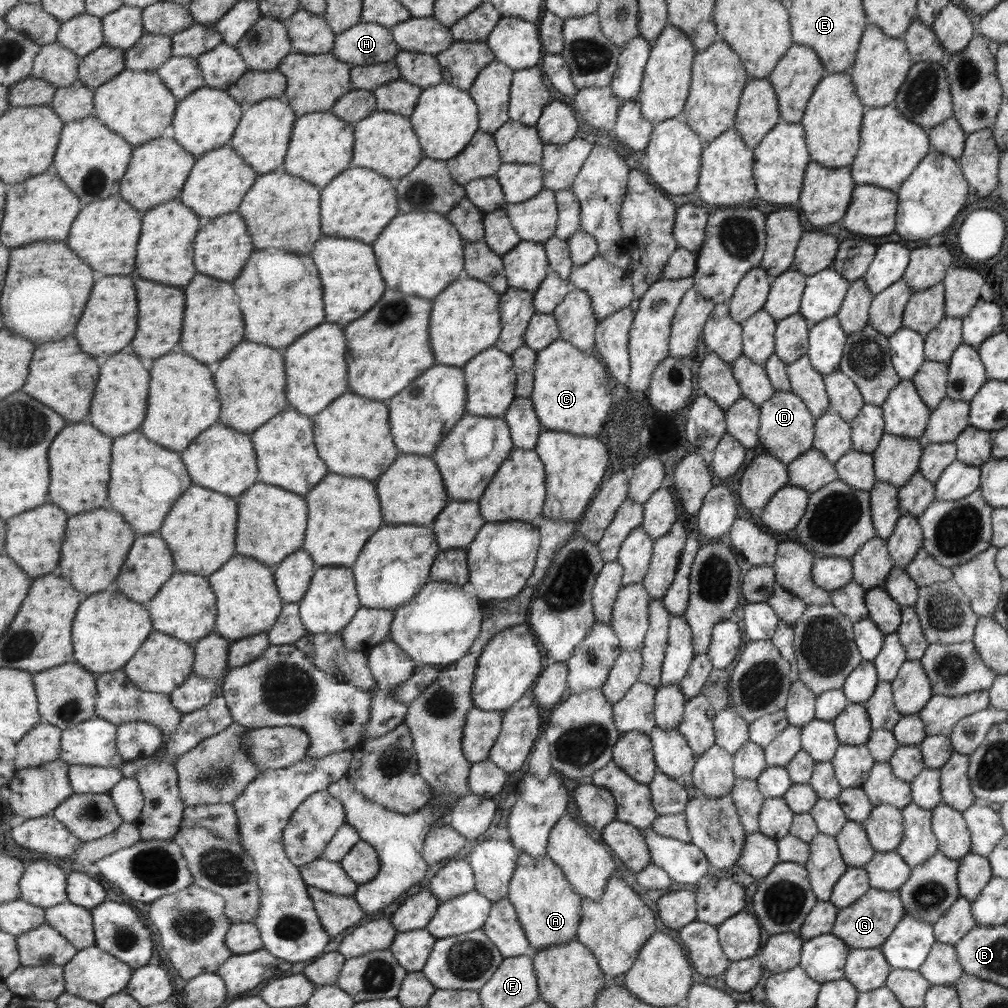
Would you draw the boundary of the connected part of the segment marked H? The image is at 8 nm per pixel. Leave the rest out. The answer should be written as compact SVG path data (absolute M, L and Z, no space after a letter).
M363 22L352 26L349 30L336 36L336 48L332 54L343 62L352 65L377 65L395 59L400 53L400 47L393 38L392 31L386 26L374 22Z

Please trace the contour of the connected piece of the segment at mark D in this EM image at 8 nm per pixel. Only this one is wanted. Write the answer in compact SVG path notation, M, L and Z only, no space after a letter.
M775 391L772 397L761 405L760 443L767 455L779 459L785 466L796 461L805 450L812 448L812 433L815 420L801 402L799 396Z

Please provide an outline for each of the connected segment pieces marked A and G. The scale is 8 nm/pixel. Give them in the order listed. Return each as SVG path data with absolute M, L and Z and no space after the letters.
M522 850L519 852L520 857L508 898L517 908L517 915L520 916L531 947L537 952L577 939L583 917L583 898L573 889L565 871L548 854L541 858L533 858L531 854Z
M869 887L851 905L837 910L830 934L840 939L848 949L879 948L889 937L897 922L901 920L903 914L898 890L881 891Z

